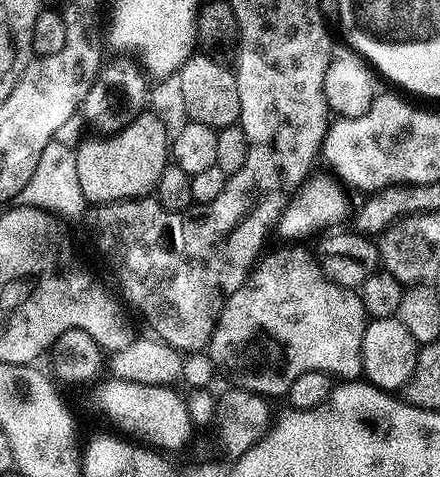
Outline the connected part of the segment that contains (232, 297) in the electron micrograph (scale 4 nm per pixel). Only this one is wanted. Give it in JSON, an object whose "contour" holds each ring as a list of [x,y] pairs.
{"contour":[[[301,245],[281,246],[285,247],[271,252],[269,256],[266,254],[249,272],[244,285],[227,296],[209,338],[208,362],[220,374],[222,371],[227,378],[237,379],[236,386],[240,390],[266,397],[285,397],[291,383],[301,373],[311,370],[321,370],[341,381],[356,380],[362,374],[361,346],[367,322],[360,294],[332,283],[317,264],[312,250],[304,251]]]}

